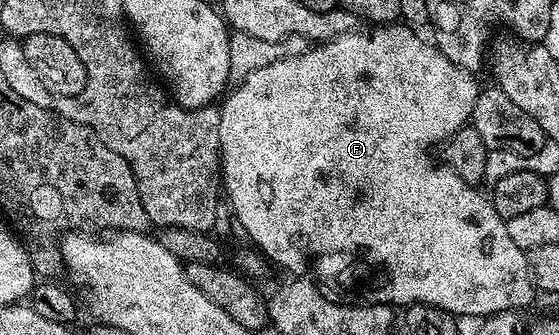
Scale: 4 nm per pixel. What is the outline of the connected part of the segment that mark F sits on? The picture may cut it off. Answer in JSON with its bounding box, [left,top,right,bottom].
[219,24,535,319]

